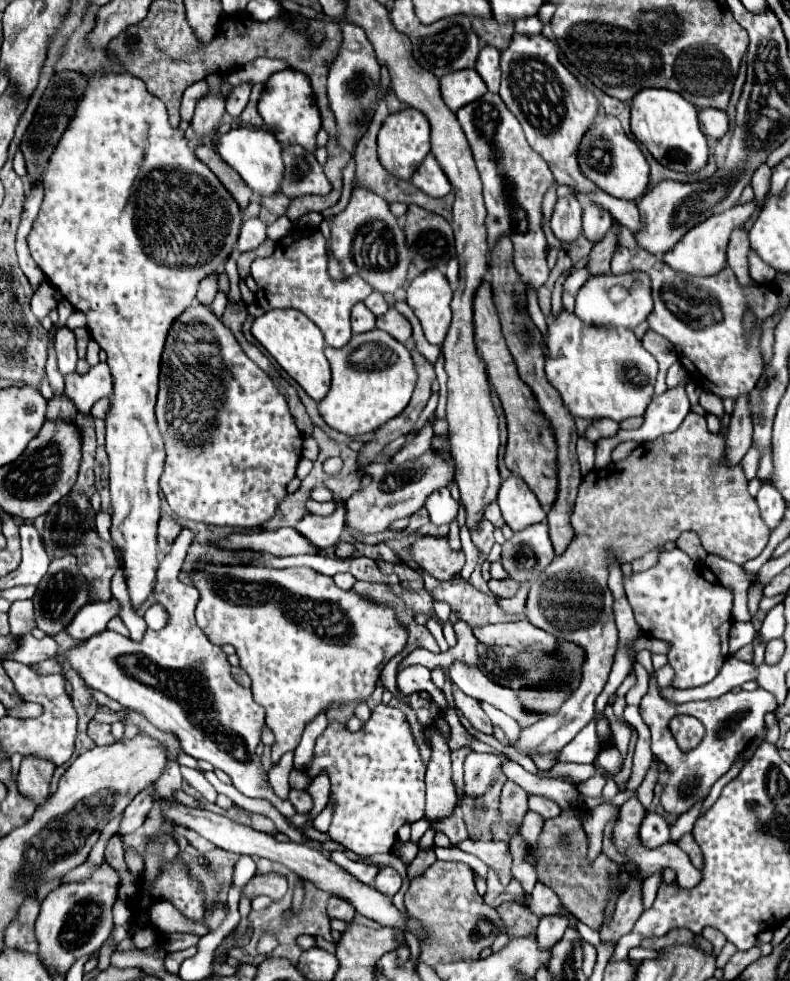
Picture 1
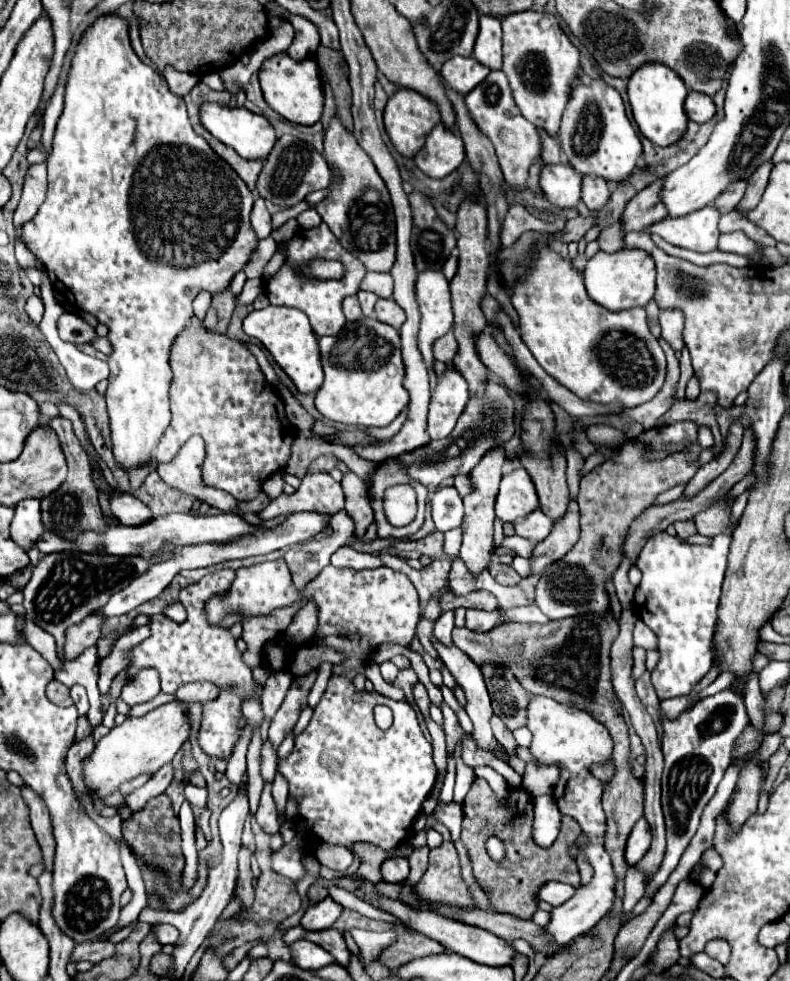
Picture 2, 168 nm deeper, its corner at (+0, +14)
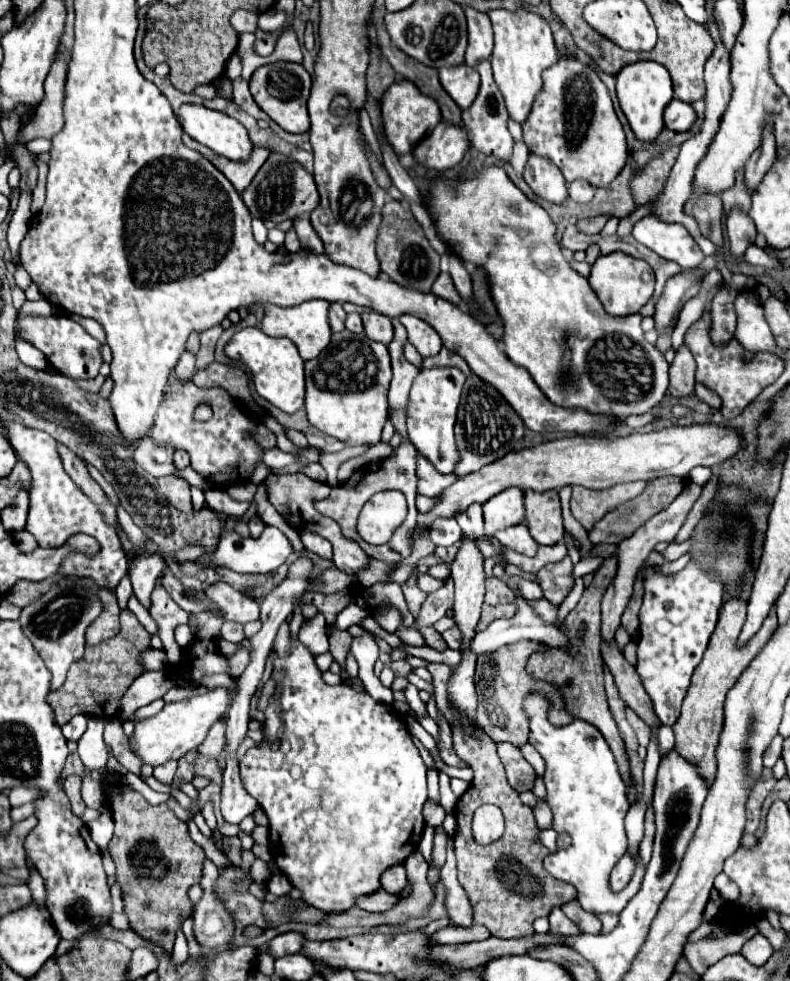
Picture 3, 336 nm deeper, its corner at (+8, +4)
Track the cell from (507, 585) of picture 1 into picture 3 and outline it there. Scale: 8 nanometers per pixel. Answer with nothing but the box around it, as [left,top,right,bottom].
[486,577,516,605]

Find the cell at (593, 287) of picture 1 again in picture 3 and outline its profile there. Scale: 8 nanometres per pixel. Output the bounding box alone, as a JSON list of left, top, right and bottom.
[588,251,656,317]

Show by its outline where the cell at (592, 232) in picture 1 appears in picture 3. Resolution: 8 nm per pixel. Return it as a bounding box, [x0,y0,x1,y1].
[568,181,596,203]

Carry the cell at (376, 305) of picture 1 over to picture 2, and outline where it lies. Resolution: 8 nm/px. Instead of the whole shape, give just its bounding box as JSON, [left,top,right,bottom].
[358,291,378,317]

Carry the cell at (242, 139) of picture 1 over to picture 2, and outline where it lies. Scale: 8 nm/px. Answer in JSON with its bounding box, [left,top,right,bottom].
[200,103,276,161]

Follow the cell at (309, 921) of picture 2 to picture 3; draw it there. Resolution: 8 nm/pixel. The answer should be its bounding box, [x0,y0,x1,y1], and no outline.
[268,933,304,959]

